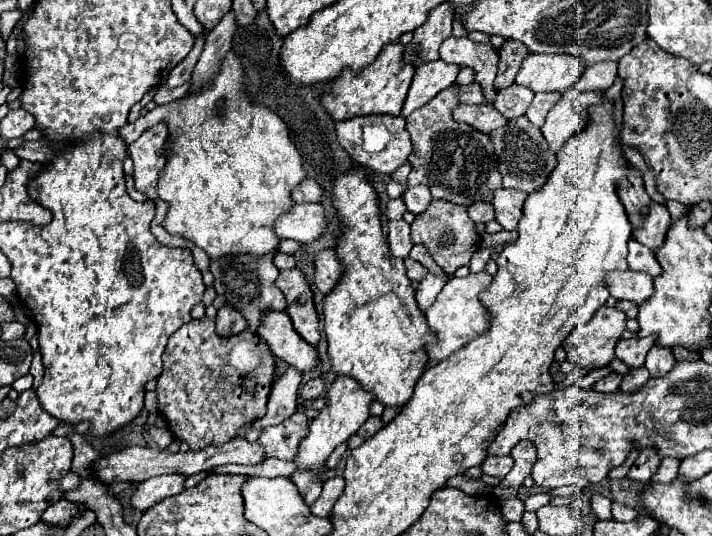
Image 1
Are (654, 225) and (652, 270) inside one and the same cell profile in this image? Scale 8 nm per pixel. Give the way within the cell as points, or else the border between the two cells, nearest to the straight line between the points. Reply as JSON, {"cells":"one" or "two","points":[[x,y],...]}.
{"cells":"two","points":[[632,239],[637,240],[637,242],[640,242],[643,246],[647,246],[649,250],[652,250],[655,253]]}

